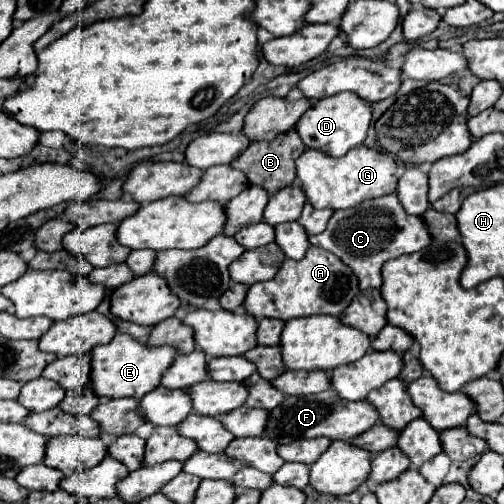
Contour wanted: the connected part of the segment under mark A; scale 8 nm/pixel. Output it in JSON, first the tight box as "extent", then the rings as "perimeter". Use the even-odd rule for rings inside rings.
{"extent":[245,246,359,322],"perimeter":[[[309,246],[307,254],[303,260],[283,260],[283,266],[279,266],[279,272],[267,280],[261,282],[263,288],[259,288],[259,284],[249,286],[249,292],[245,296],[245,310],[249,316],[255,316],[257,320],[261,318],[279,318],[283,322],[291,320],[291,318],[299,318],[299,316],[315,316],[315,314],[329,314],[329,316],[339,316],[355,298],[355,294],[359,292],[357,286],[357,278],[351,272],[351,268],[347,268],[335,254],[319,248],[319,246]],[[259,290],[263,290],[263,294],[267,292],[271,296],[271,300],[259,300]]]}

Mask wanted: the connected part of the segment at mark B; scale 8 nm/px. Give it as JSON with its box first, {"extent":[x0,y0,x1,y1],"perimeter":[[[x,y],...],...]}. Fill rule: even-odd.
{"extent":[231,130,305,194],"perimeter":[[[289,130],[281,136],[277,136],[273,142],[251,142],[245,152],[241,152],[231,166],[245,172],[249,184],[261,186],[267,190],[267,194],[275,194],[281,188],[287,188],[295,180],[295,160],[305,150],[299,134],[295,130]]]}

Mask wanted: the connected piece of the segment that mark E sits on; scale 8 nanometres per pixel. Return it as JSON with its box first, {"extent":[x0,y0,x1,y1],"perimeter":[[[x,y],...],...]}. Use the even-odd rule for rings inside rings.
{"extent":[91,334,177,398],"perimeter":[[[117,334],[109,344],[95,346],[91,350],[91,388],[95,388],[99,398],[141,398],[159,386],[161,374],[169,368],[177,350],[171,346],[149,348],[135,342],[129,334]]]}

